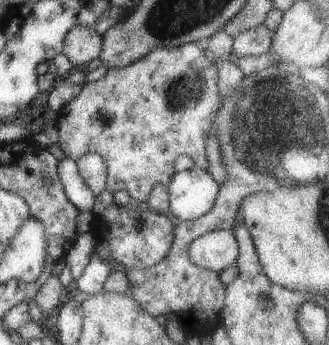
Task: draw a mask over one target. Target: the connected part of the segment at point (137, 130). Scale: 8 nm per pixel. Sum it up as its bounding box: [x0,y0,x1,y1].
[55,42,219,204]

